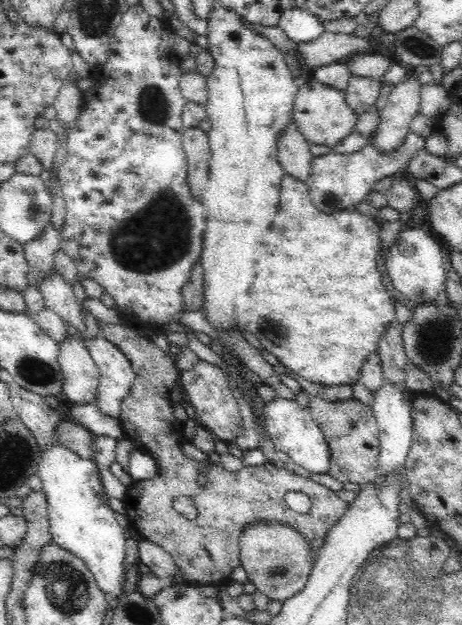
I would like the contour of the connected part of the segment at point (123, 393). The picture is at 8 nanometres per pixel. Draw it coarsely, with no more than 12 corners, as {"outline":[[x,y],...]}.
{"outline":[[101,335],[83,341],[100,375],[96,405],[118,419],[135,381]]}

